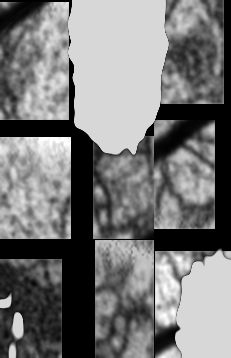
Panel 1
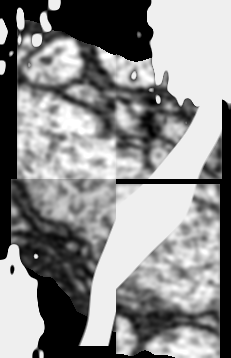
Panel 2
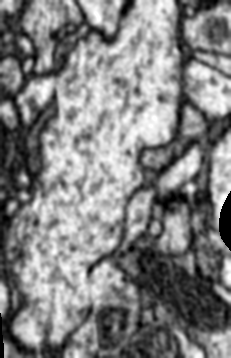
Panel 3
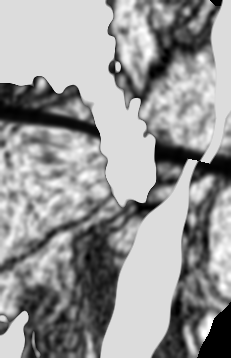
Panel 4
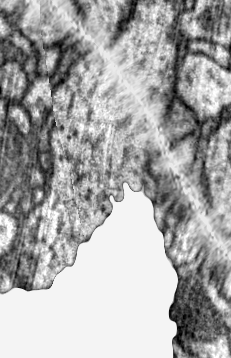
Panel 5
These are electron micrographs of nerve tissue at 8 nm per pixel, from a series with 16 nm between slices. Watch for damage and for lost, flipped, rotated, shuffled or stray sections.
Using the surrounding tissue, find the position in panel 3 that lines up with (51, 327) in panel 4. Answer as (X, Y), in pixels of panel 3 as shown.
(135, 337)

